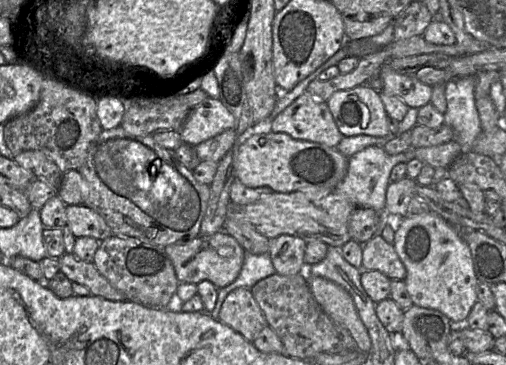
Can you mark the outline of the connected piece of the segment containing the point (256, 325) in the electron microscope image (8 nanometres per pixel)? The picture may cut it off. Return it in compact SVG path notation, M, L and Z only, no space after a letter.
M242 287L227 295L218 319L251 343L268 324L250 289Z

